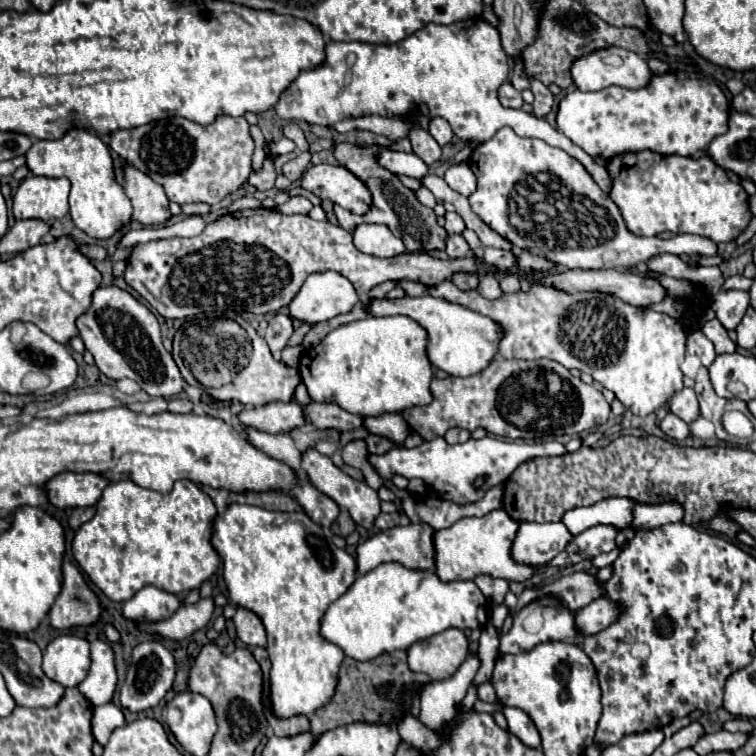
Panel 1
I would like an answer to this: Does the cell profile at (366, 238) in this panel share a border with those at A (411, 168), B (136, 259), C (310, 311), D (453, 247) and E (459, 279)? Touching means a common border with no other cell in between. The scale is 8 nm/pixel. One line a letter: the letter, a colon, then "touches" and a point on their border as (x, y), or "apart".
A: apart
B: touches (372, 254)
C: apart
D: apart
E: apart

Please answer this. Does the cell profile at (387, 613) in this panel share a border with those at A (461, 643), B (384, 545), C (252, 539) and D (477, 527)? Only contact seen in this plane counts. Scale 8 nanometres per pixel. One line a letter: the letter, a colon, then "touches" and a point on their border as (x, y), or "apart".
A: touches (437, 633)
B: touches (401, 564)
C: touches (325, 613)
D: touches (451, 580)

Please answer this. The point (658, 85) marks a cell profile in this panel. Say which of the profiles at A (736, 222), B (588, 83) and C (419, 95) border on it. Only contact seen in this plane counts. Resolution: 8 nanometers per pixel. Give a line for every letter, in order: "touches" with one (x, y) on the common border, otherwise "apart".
A: touches (653, 152)
B: touches (614, 85)
C: touches (576, 144)

